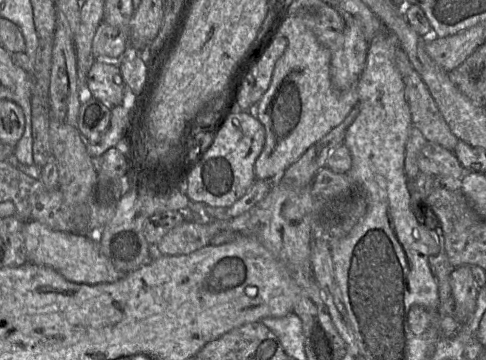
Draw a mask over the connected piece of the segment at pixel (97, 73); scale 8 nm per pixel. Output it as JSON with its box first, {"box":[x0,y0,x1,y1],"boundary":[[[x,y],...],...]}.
{"box":[87,60,127,108],"boundary":[[[95,60],[87,74],[87,86],[92,97],[112,108],[122,104],[127,85],[118,66]]]}

